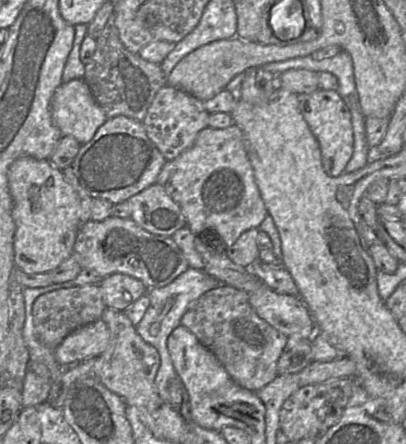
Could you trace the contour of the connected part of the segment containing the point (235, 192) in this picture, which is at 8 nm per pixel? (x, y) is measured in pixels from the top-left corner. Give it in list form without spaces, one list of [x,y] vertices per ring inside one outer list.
[[[235,124],[224,129],[206,127],[201,130],[192,147],[175,159],[166,161],[156,183],[163,186],[180,207],[186,227],[194,235],[218,235],[226,247],[232,246],[244,231],[259,228],[268,215],[246,152],[243,134]]]

